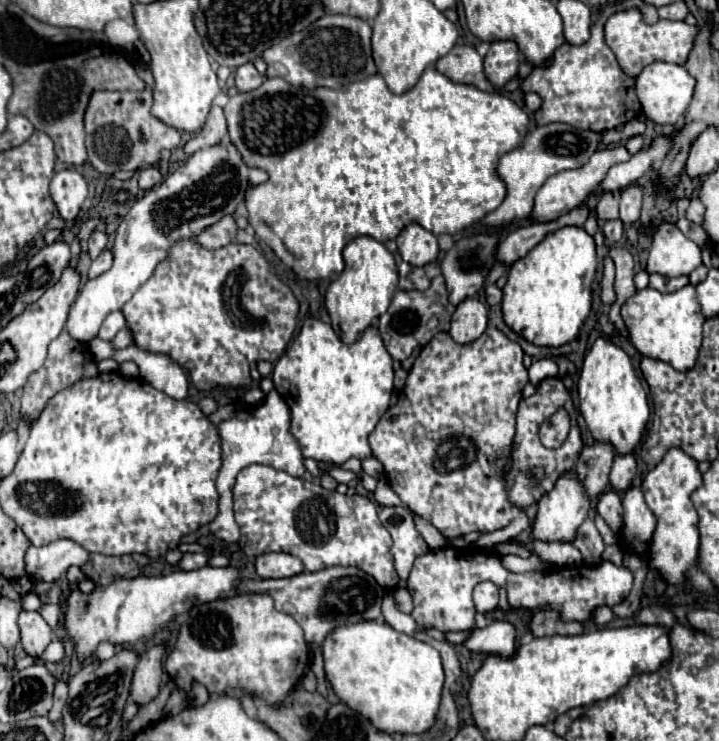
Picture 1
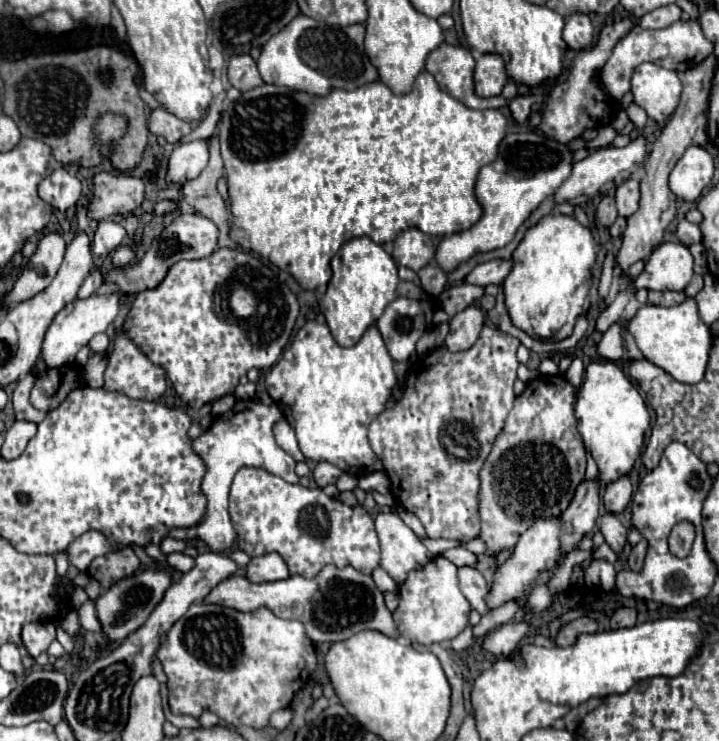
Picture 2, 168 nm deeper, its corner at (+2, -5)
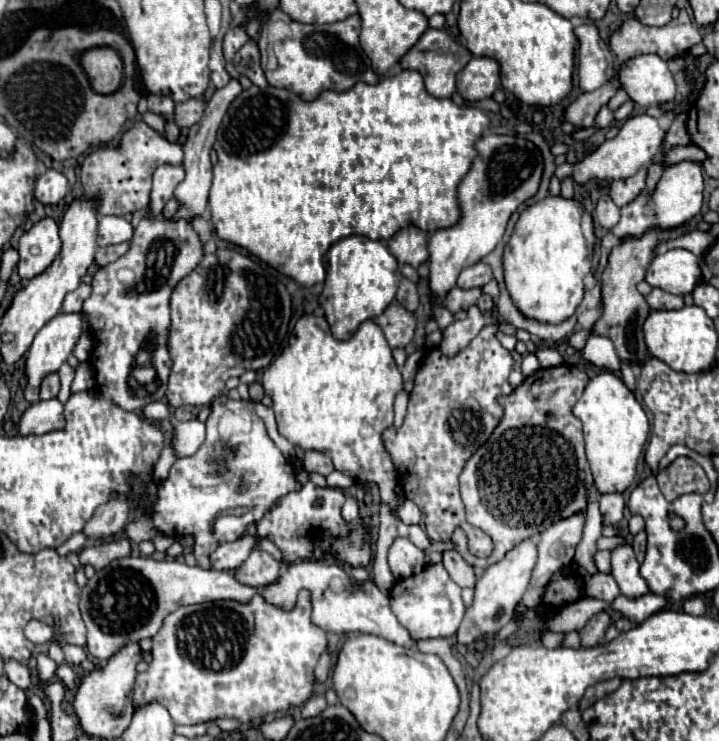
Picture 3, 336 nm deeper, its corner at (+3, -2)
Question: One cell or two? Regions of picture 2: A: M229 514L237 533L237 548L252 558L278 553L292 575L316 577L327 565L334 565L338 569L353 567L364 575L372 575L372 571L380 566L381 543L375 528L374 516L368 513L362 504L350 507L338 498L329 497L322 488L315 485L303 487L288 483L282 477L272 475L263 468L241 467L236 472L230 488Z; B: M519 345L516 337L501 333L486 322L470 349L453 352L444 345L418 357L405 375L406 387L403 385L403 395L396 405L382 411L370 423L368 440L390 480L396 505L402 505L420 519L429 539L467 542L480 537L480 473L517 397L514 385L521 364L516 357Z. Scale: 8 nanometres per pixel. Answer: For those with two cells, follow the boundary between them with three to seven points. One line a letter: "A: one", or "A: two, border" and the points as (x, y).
A: one
B: one

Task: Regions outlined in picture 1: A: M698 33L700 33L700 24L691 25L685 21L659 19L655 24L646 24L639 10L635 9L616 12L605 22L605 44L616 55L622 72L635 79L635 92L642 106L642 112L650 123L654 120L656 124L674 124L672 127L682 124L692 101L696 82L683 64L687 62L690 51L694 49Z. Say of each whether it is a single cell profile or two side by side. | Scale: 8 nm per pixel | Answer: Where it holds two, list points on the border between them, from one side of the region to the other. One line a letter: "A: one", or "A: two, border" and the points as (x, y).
A: two, border (683, 65), (660, 60), (654, 61), (648, 63), (635, 78)

